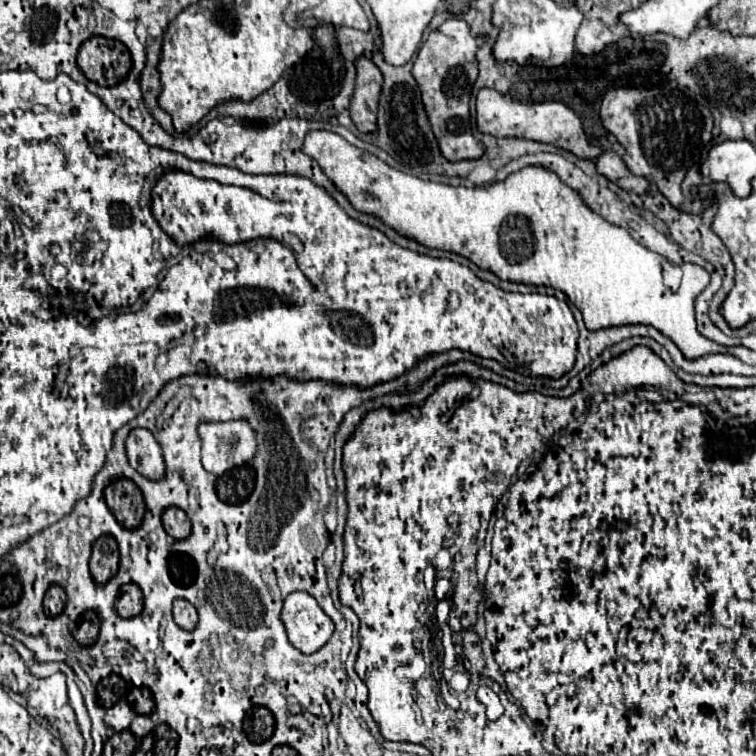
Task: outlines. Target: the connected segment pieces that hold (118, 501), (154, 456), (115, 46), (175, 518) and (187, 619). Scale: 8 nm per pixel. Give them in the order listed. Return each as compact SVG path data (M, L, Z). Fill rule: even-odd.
M128 479L112 481L106 487L104 497L106 497L106 503L108 503L110 511L114 513L116 521L124 529L140 527L144 513L146 513L146 505L144 505L140 489L132 481L128 481Z
M146 429L130 431L126 439L126 453L130 465L150 481L162 481L166 477L166 463L160 443Z
M90 37L78 49L80 71L98 85L120 83L128 75L130 65L130 51L116 39Z
M170 507L170 511L164 511L162 523L164 523L166 533L168 533L170 537L178 539L178 541L186 539L186 537L190 535L190 531L192 531L190 519L188 519L186 513L184 513L182 509L178 509L178 507Z
M176 599L174 601L174 621L184 631L194 631L198 625L198 613L196 613L194 605L190 605L184 599Z

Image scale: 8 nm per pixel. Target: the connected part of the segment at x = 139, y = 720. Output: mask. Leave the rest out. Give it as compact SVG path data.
M136 715L134 721L130 723L130 731L134 733L136 739L142 739L152 729L154 729L154 721L152 721L152 717L146 717L146 715Z

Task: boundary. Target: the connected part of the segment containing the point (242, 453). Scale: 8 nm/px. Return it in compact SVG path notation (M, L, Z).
M248 419L226 423L204 423L202 435L202 465L212 475L224 475L232 467L248 463L256 455L256 431Z

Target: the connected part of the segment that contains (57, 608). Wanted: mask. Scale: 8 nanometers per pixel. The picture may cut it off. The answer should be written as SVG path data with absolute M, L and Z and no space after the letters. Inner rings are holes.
M50 587L44 597L44 610L50 617L54 617L60 614L64 609L66 603L66 595L64 595L63 600L60 595L60 590L63 590L62 587Z

